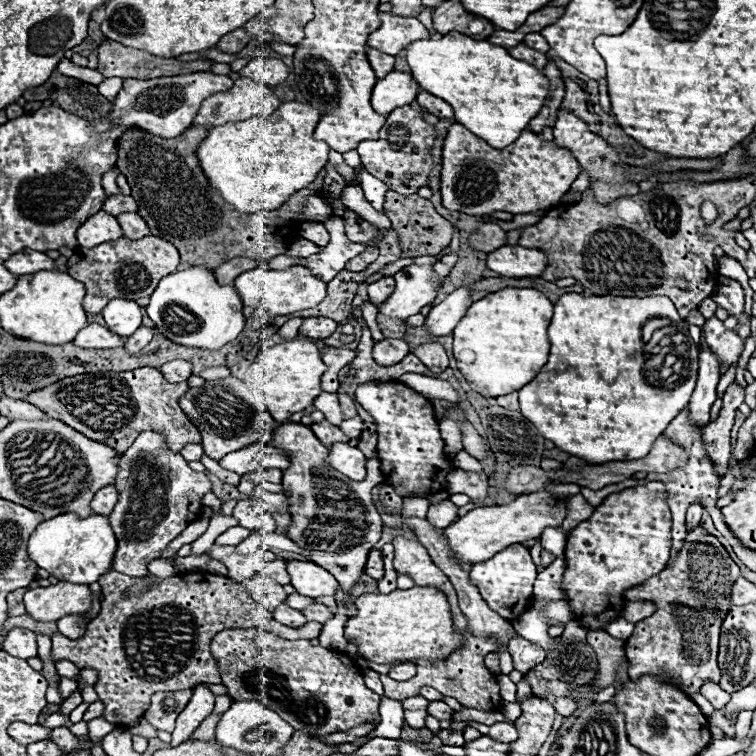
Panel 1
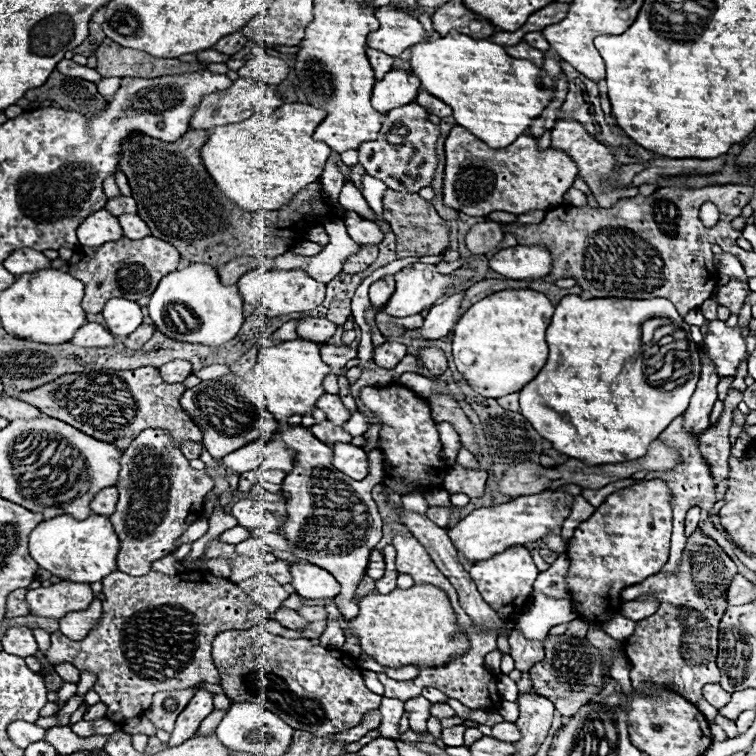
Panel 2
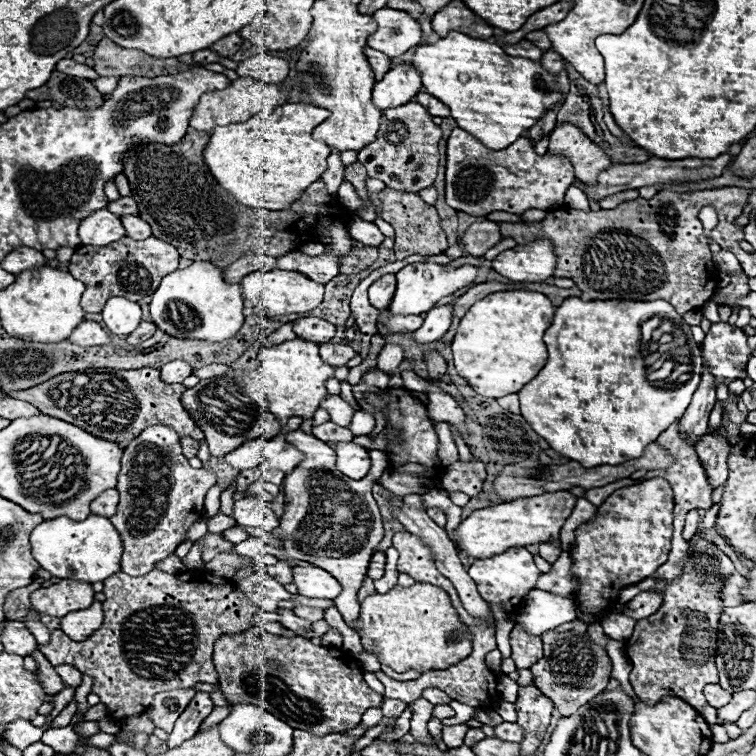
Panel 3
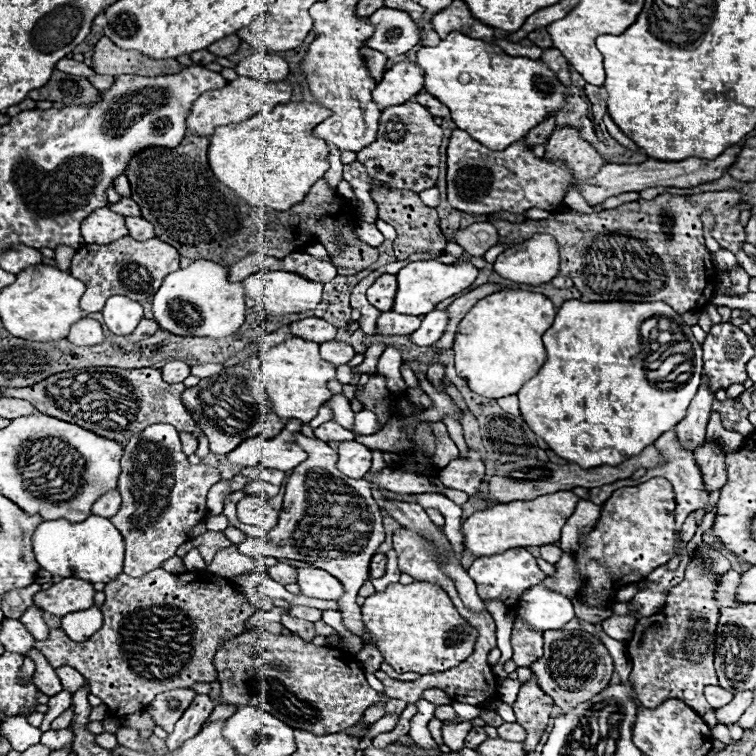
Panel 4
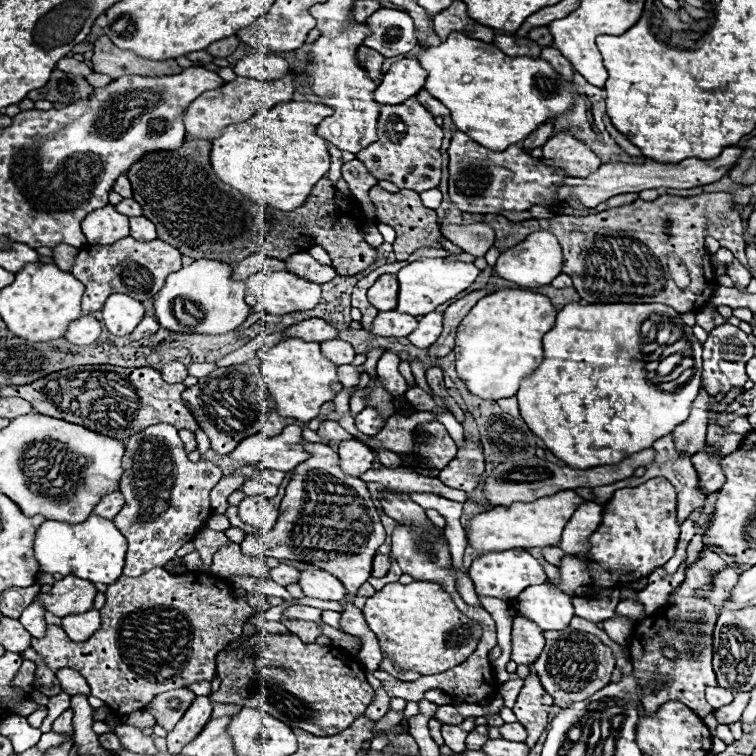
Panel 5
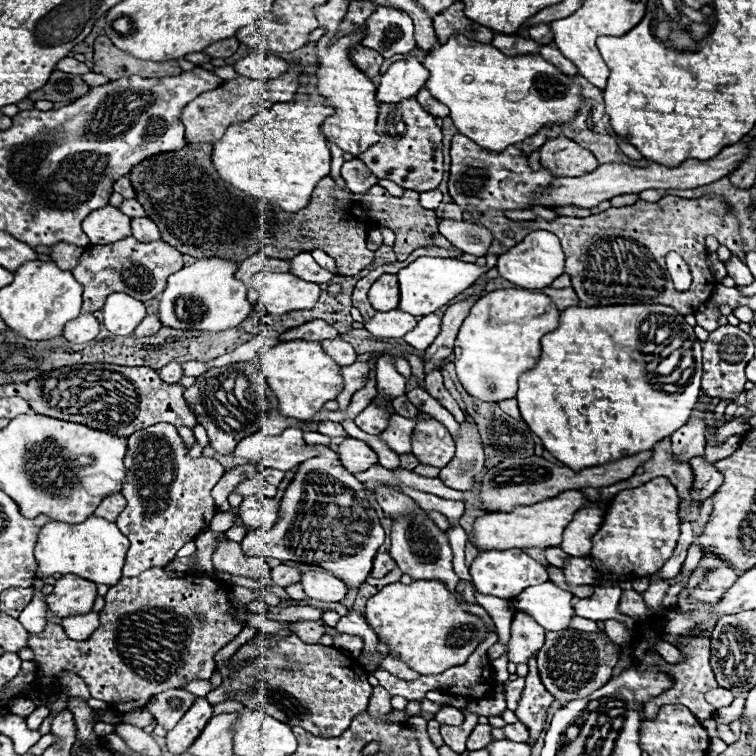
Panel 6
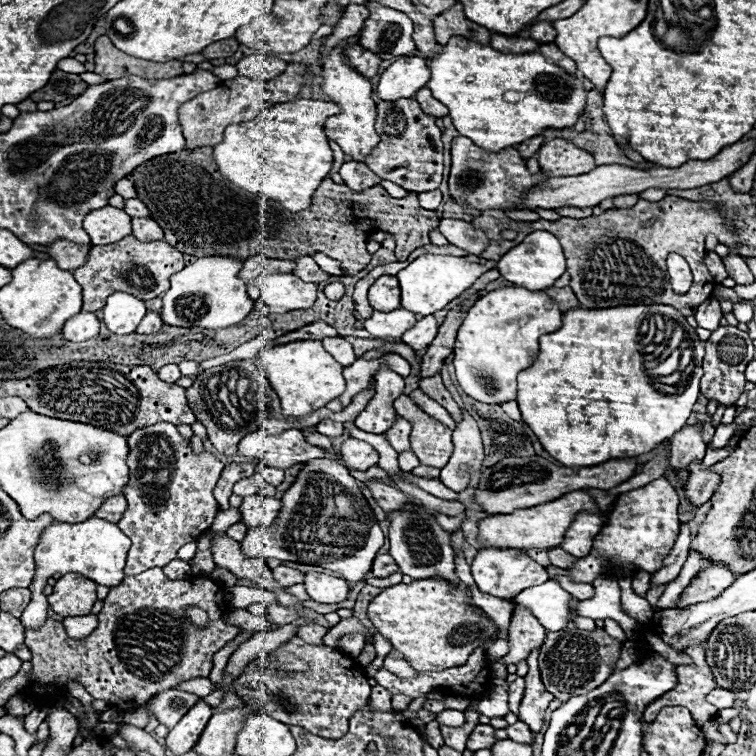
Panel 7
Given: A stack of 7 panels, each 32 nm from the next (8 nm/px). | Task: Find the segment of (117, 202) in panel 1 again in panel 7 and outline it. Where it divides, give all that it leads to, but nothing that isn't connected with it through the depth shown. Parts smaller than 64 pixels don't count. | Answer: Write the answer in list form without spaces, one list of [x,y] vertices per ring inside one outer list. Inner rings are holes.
[[[138,198],[126,200],[124,202],[124,212],[128,212],[128,216],[132,216],[132,218],[148,218],[150,216],[148,208]]]

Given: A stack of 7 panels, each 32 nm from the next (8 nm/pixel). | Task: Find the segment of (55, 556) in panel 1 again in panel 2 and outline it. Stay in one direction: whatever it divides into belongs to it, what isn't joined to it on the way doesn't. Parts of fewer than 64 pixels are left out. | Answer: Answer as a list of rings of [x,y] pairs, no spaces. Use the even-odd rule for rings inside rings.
[[[62,514],[52,520],[40,522],[32,530],[28,550],[30,556],[38,562],[38,566],[48,570],[52,576],[70,582],[92,584],[100,582],[106,574],[116,570],[116,554],[120,550],[120,544],[106,516],[92,514],[88,516],[88,520],[76,520],[70,514]]]

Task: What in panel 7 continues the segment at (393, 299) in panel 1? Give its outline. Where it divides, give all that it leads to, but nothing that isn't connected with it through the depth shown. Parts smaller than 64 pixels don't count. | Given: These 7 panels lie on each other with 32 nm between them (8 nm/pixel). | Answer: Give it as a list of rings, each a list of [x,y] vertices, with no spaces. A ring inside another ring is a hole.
[[[432,254],[420,256],[396,274],[402,290],[402,308],[420,316],[434,314],[436,310],[442,310],[450,300],[458,298],[464,290],[468,290],[488,270],[490,270],[488,264],[466,262],[464,258],[458,256],[432,256]]]

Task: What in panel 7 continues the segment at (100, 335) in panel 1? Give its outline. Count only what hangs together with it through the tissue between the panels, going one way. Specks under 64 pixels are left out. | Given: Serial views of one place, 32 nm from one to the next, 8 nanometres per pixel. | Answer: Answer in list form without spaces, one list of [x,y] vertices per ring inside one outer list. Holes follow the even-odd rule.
[[[80,312],[78,316],[70,318],[64,324],[62,334],[70,342],[86,342],[90,338],[96,338],[98,330],[100,330],[100,320],[92,312]]]

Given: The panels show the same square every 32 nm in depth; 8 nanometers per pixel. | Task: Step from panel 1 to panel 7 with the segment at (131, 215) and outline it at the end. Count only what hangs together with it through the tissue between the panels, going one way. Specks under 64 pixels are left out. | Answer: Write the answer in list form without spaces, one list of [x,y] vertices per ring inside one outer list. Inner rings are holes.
[[[132,218],[132,234],[142,242],[162,240],[162,228],[152,218]]]

